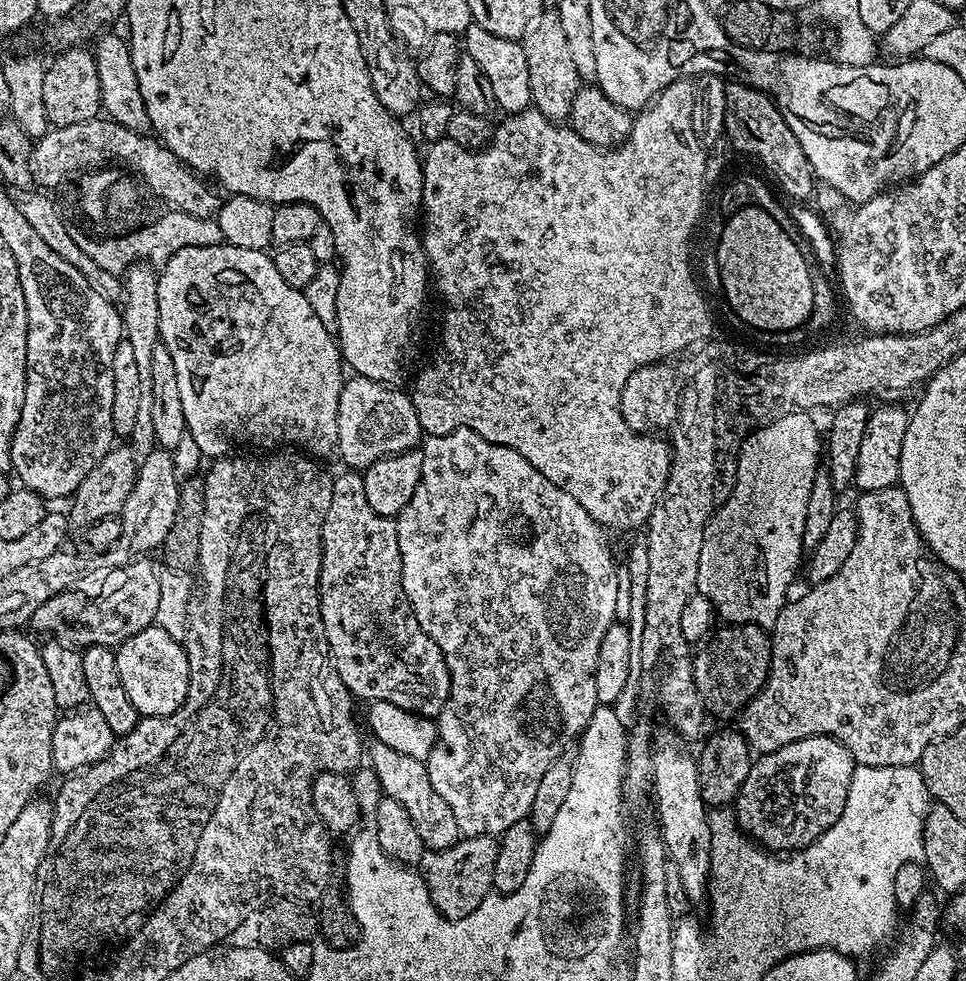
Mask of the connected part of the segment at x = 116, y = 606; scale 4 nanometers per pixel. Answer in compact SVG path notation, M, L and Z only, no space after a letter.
M102 590L98 596L75 596L75 591L58 592L51 596L45 604L38 606L38 610L31 618L33 625L45 628L49 637L55 638L59 643L69 646L87 646L89 644L102 644L105 646L118 646L126 638L138 632L136 628L128 627L128 620L123 610L124 598L116 598L114 592Z

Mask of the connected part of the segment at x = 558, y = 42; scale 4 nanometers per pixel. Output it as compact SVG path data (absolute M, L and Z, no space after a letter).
M542 10L530 26L526 26L522 37L526 65L529 71L531 103L540 109L543 116L564 122L571 114L571 104L582 85L582 78L574 66L570 46L566 46L566 33L562 30L559 11Z

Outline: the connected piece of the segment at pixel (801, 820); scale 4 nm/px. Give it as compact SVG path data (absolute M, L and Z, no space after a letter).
M811 736L757 760L734 799L735 823L740 831L773 854L787 854L813 844L846 806L854 767L852 755L832 736Z

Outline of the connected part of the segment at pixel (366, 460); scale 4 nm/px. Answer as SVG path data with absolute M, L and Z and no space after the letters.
M353 375L345 379L344 389L338 398L338 456L344 459L349 469L369 468L375 460L384 456L395 456L398 452L415 449L422 440L420 419L416 417L416 408L407 395L395 396L383 384L376 384L365 376Z

